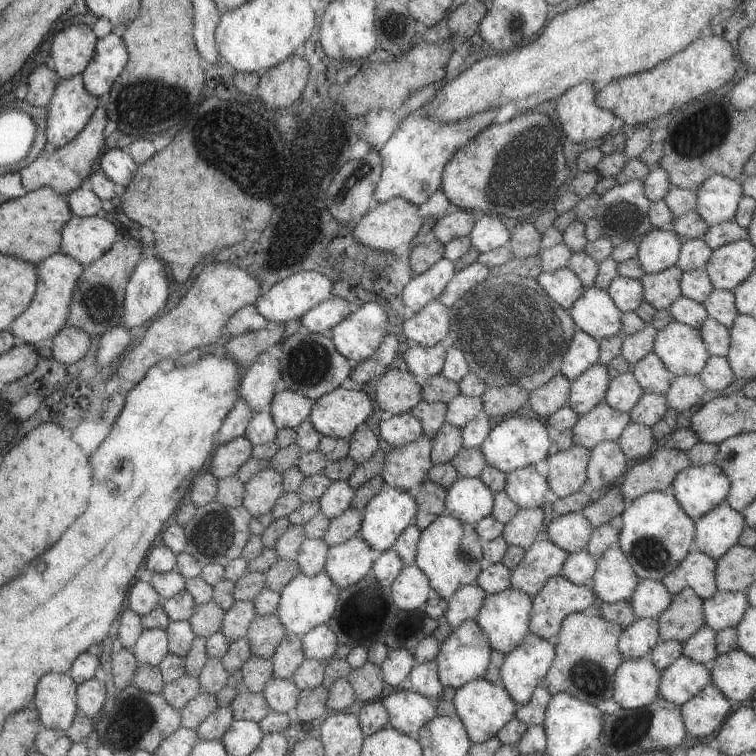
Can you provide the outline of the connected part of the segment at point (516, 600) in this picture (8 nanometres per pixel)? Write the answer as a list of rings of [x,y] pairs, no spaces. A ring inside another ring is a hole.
[[[507,587],[501,592],[486,595],[474,621],[487,637],[490,649],[507,654],[525,638],[532,599],[520,590]]]

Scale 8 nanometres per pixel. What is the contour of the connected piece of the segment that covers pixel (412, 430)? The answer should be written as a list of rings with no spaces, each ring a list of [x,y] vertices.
[[[408,412],[393,415],[377,425],[378,438],[394,447],[415,441],[421,433],[421,423]]]

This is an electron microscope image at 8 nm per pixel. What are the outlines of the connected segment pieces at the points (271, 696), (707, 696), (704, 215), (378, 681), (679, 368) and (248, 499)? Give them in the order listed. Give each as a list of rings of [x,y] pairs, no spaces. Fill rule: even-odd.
[[[272,676],[260,693],[269,711],[291,714],[297,704],[300,690],[290,678],[276,679]]]
[[[711,682],[707,683],[707,686],[680,705],[686,733],[693,738],[703,738],[719,729],[725,716],[731,712],[732,704],[734,701],[725,698]]]
[[[709,175],[694,193],[694,211],[709,226],[731,219],[742,195],[739,182],[721,175]]]
[[[369,661],[350,669],[344,679],[351,685],[355,698],[363,702],[379,697],[386,685],[380,675],[380,666]]]
[[[673,320],[656,331],[652,352],[674,377],[696,375],[710,357],[698,329]]]
[[[269,468],[261,469],[244,483],[243,508],[251,518],[269,513],[275,500],[283,492],[282,473]]]

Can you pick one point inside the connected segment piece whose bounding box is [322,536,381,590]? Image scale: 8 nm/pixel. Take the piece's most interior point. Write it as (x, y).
(347, 562)

